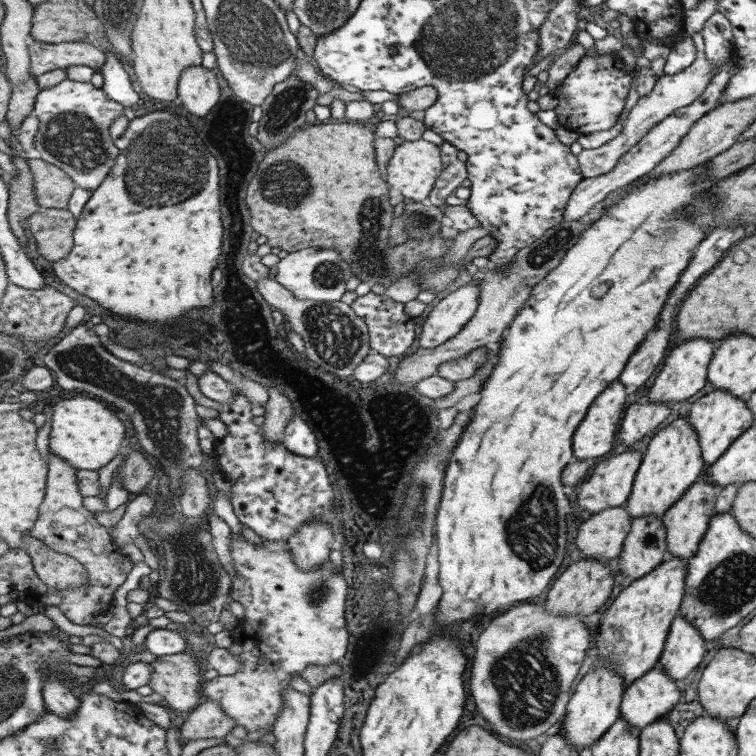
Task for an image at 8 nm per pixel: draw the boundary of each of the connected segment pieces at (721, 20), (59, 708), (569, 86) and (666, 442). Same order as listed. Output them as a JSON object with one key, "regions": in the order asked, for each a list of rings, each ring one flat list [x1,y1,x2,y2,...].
{"regions":[[[715,11,704,23,700,30,704,42,704,57,712,66,721,68,728,62,732,42,729,21]],[[45,680,41,697,45,711,57,714,57,718,71,718,79,708,79,700,71,694,69,688,55,680]],[[614,52,602,55,583,55,573,70,565,76,552,94,557,98,553,109,558,126,579,135,586,135,611,128,621,110,625,96,629,92,632,67,623,63,621,54]],[[686,416,678,417,656,432,647,443,645,454,641,457,641,464,630,488,630,495,623,504,627,514,631,519,648,516,648,514,660,518,695,482,703,468,696,434,688,424]]]}

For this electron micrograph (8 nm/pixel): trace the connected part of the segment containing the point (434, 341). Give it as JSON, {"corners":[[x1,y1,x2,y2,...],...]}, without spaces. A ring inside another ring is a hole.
{"corners":[[478,280,452,288,452,292,431,308,421,324,418,348,435,348,458,334,473,316,477,305]]}

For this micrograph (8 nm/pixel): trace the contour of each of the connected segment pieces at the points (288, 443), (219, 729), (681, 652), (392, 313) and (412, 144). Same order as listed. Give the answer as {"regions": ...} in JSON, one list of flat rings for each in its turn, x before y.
{"regions":[[[291,415,283,431,281,444,290,450,294,455,304,456,305,458,317,458,315,436,307,428,307,424,297,415]],[[202,701,188,712,187,718,177,726,181,744,187,741,222,738,237,728,234,720,229,718,215,701]],[[680,614,675,615,668,628,664,647,656,665,673,681,680,681,701,664,705,640,696,628]],[[372,291,363,296,356,296,350,304,351,310,361,318,368,333,368,343,372,352,386,357,400,358,411,346,415,334,415,320,403,311,403,303,395,302,385,293,374,294]],[[419,138,416,141,398,141,383,173,386,186,392,193,401,194,414,202,424,202,441,171,440,147]]]}

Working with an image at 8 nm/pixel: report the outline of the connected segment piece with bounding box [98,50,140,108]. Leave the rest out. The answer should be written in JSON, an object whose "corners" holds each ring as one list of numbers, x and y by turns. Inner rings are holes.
{"corners":[[113,51,106,52,104,63,98,68,98,71,101,72,103,81,100,89,109,100,114,100,121,106,130,108,133,108,135,103,140,100,138,92,133,91,131,87,127,72,122,68,122,63,119,62]]}

